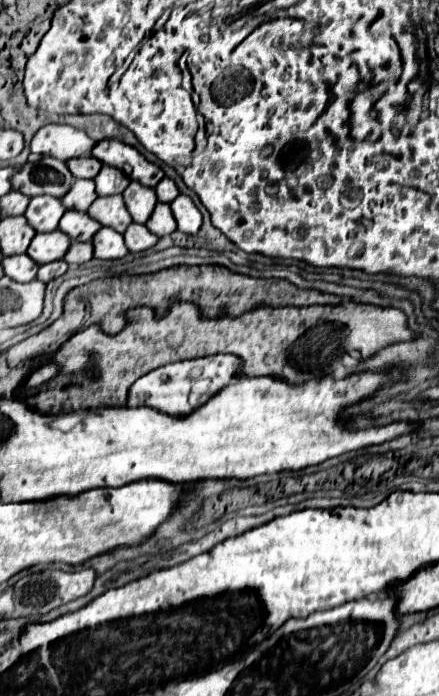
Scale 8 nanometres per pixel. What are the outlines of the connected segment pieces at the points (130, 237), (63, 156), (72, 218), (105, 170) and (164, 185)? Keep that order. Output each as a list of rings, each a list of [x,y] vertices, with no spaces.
[[[130,224],[124,234],[124,240],[130,252],[144,252],[144,250],[150,250],[158,242],[158,236],[154,236],[142,224]]]
[[[46,124],[34,134],[30,150],[34,154],[44,154],[68,162],[72,158],[88,156],[94,144],[96,142],[78,128],[66,124]]]
[[[66,210],[66,214],[60,220],[60,230],[76,242],[90,242],[100,228],[100,222],[90,218],[86,212]]]
[[[102,166],[100,174],[94,178],[94,182],[96,182],[98,196],[110,196],[110,194],[102,194],[102,192],[122,194],[126,190],[126,186],[130,184],[128,176],[124,176],[124,172],[120,172],[118,168],[112,168],[112,166]]]
[[[162,178],[160,184],[154,190],[158,194],[158,200],[160,202],[166,202],[166,204],[170,204],[178,196],[178,188],[176,188],[174,180],[170,180],[170,178]]]

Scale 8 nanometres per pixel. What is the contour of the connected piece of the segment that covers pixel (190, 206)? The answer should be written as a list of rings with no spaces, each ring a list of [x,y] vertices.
[[[180,194],[172,204],[170,204],[174,218],[178,222],[178,230],[184,234],[196,234],[200,230],[202,224],[202,214],[200,210],[194,206],[192,198],[186,194]]]

